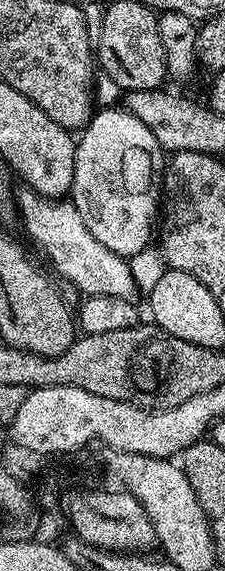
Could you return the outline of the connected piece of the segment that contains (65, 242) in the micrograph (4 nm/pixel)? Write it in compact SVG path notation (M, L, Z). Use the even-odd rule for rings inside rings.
M23 191L19 201L17 197L17 213L18 209L20 215L23 216L23 229L31 236L32 243L51 260L52 267L65 280L80 289L80 294L88 297L109 295L128 299L136 296L137 288L128 262L124 258L118 257L113 251L109 251L109 247L105 247L105 243L97 243L97 239L93 239L93 235L85 227L85 219L81 219L81 211L77 211L77 207L71 204L70 200L40 197L38 193Z

